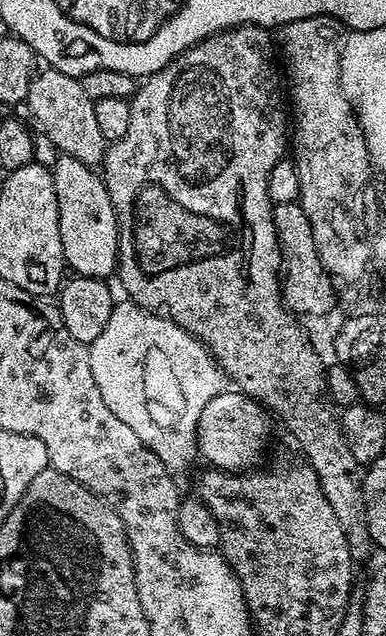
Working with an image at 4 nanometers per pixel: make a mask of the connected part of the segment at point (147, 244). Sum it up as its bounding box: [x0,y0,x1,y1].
[101,24,343,442]

